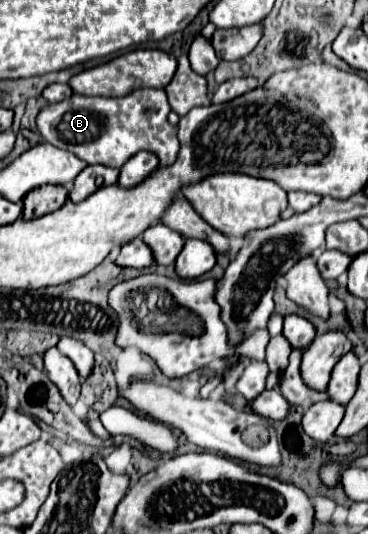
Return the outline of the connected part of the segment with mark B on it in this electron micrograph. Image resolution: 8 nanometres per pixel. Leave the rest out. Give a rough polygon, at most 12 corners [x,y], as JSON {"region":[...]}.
{"region":[[165,89],[73,94],[45,106],[45,142],[121,168],[175,162]]}

